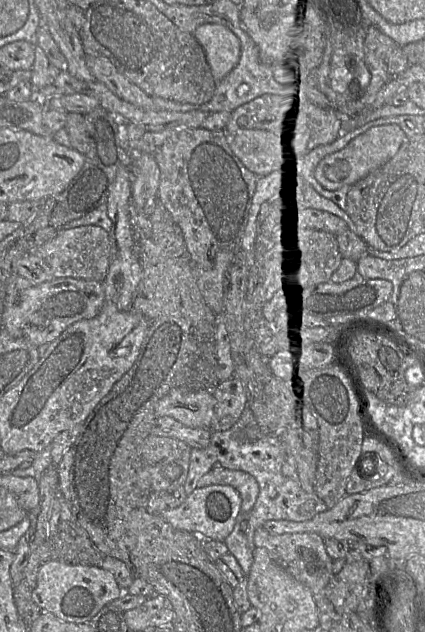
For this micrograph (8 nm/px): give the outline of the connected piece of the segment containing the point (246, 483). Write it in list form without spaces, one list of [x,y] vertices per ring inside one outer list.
[[[223,467],[212,469],[197,482],[197,488],[210,485],[229,485],[235,488],[242,501],[240,512],[244,514],[248,514],[253,509],[259,494],[259,485],[252,475]]]

